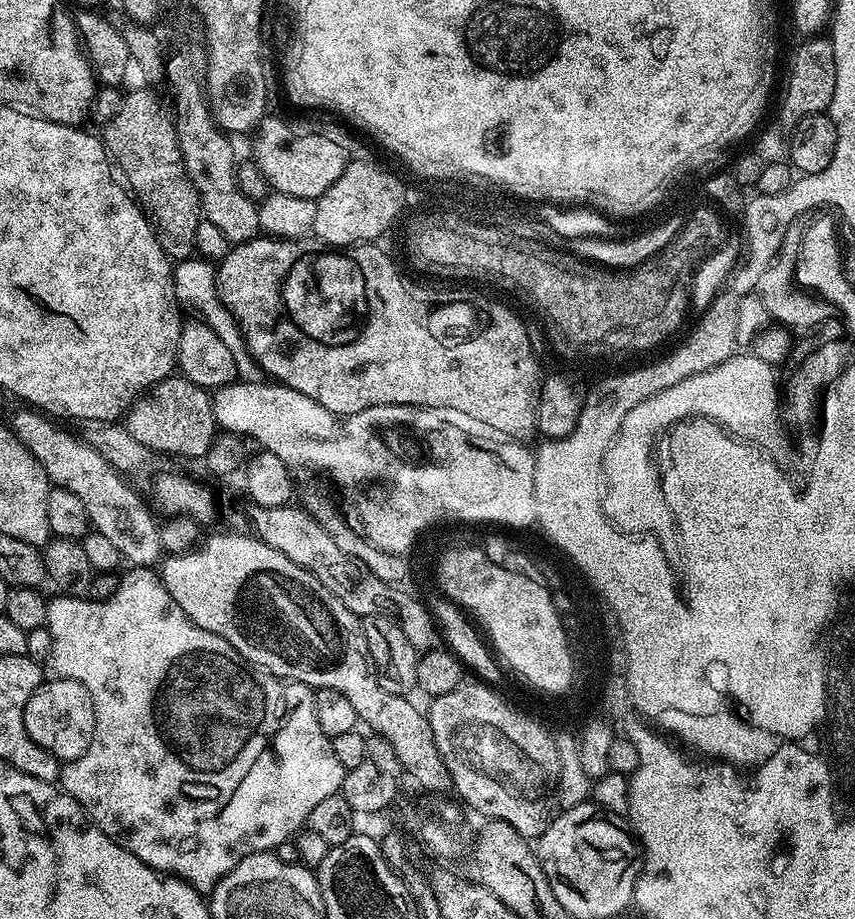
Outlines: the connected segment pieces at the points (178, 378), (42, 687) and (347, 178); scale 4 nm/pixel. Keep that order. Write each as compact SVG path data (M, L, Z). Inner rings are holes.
M173 374L153 384L140 399L132 403L122 420L130 438L142 442L155 452L173 458L196 456L202 458L210 450L212 439L218 435L215 410L209 389L190 382L185 376Z
M50 678L43 681L27 700L23 721L30 738L57 760L61 762L77 760L86 752L86 748L93 740L96 725L93 699L90 698L86 686L82 686L77 680Z
M353 159L338 178L338 182L334 182L330 190L326 190L315 200L316 213L312 227L315 239L322 244L331 244L334 248L349 248L356 239L362 240L366 236L375 235L385 225L392 225L392 212L397 209L390 208L390 204L394 206L394 200L400 202L400 193L401 190L389 175L368 167L360 159Z

